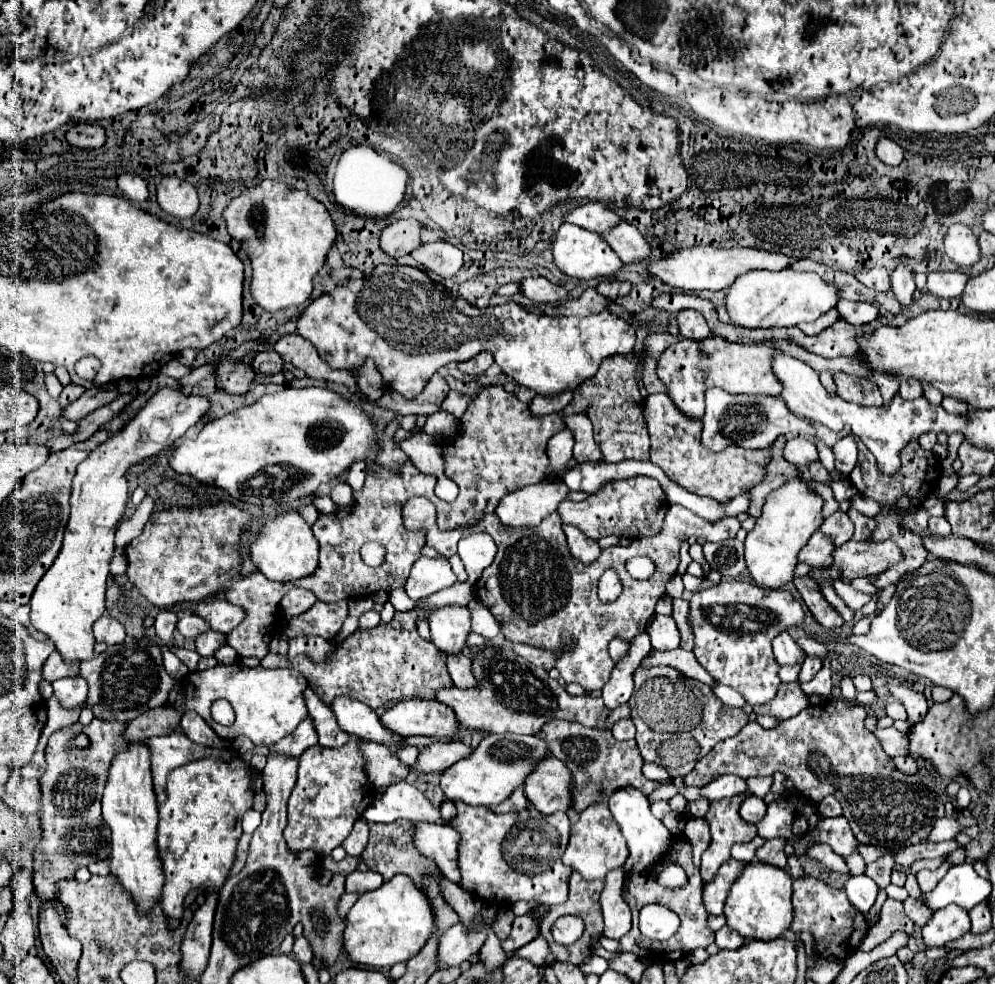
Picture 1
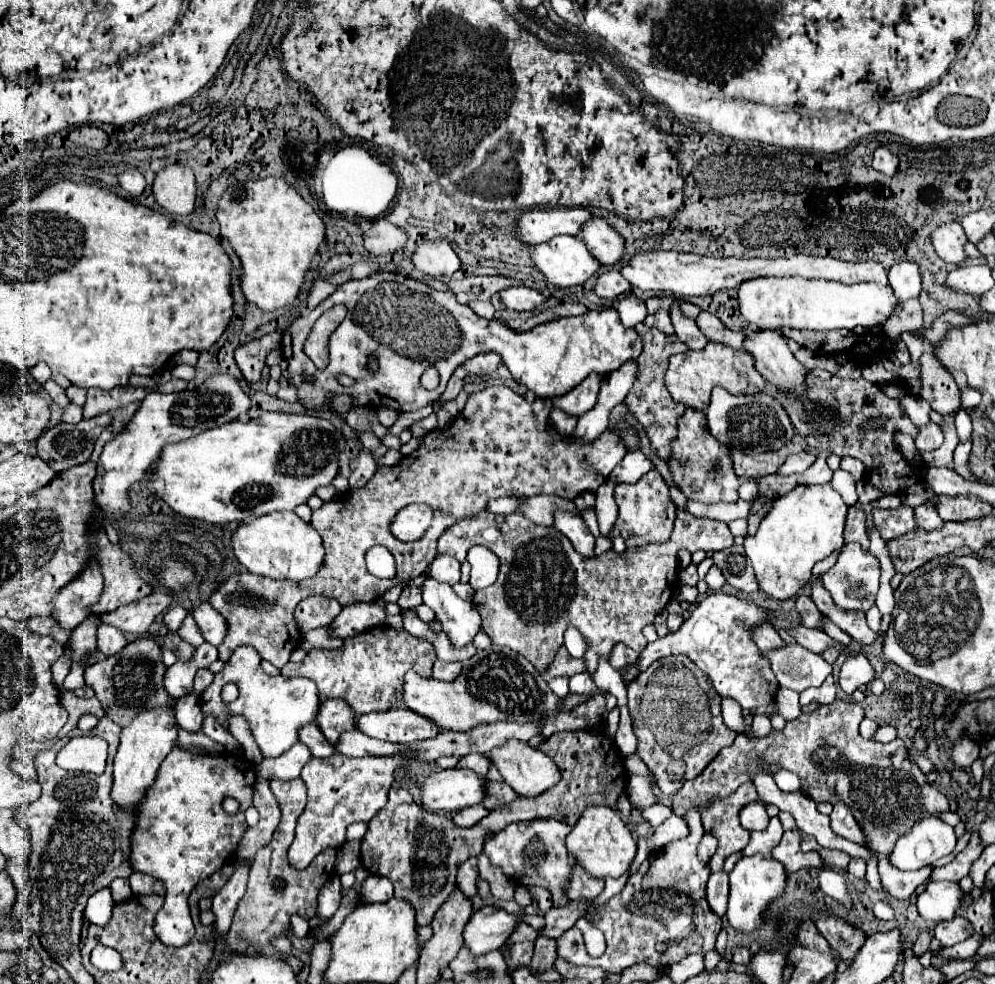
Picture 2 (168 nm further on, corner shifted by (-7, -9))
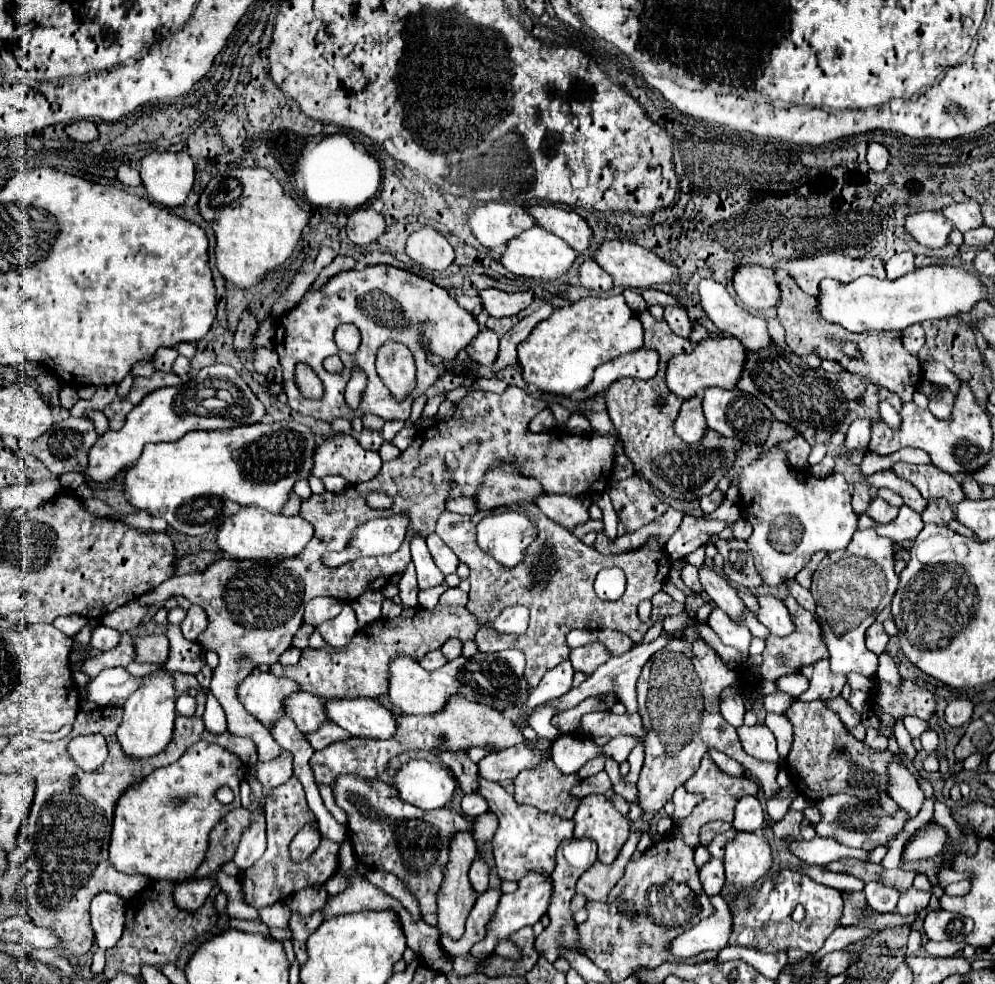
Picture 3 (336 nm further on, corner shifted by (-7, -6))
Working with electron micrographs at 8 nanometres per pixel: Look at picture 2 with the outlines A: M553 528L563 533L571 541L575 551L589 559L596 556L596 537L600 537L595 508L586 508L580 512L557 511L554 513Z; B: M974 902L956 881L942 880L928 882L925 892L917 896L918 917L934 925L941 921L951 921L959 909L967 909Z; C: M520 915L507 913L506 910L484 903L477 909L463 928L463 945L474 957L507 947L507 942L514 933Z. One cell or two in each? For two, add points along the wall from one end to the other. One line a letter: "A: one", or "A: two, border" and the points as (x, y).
A: two, border (580, 513), (584, 524), (595, 538)
B: one
C: one

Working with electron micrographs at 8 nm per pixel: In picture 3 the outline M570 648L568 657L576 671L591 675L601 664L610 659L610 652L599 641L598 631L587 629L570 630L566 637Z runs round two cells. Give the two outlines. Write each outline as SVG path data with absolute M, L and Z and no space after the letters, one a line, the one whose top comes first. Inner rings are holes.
M573 629L569 631L566 637L566 643L570 650L595 643L597 641L599 641L598 631L595 630Z
M597 641L574 650L571 649L568 657L576 671L591 675L598 666L610 659L609 653L602 642Z

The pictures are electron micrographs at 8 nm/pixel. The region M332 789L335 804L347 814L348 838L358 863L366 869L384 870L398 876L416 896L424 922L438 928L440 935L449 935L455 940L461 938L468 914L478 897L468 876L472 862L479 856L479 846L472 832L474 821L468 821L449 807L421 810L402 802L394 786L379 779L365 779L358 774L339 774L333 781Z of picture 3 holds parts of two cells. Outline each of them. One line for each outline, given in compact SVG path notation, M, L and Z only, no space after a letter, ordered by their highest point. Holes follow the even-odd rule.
M339 774L332 789L335 804L347 814L348 838L358 863L366 869L384 870L398 876L416 896L422 920L438 928L436 895L449 861L449 842L453 834L472 831L474 821L468 821L449 807L421 810L402 802L394 786L358 774Z
M471 830L453 834L452 841L449 842L449 861L447 861L444 878L436 895L438 932L440 935L449 935L450 938L457 940L461 938L465 930L468 914L478 897L478 892L473 888L468 876L472 862L479 856L478 848Z

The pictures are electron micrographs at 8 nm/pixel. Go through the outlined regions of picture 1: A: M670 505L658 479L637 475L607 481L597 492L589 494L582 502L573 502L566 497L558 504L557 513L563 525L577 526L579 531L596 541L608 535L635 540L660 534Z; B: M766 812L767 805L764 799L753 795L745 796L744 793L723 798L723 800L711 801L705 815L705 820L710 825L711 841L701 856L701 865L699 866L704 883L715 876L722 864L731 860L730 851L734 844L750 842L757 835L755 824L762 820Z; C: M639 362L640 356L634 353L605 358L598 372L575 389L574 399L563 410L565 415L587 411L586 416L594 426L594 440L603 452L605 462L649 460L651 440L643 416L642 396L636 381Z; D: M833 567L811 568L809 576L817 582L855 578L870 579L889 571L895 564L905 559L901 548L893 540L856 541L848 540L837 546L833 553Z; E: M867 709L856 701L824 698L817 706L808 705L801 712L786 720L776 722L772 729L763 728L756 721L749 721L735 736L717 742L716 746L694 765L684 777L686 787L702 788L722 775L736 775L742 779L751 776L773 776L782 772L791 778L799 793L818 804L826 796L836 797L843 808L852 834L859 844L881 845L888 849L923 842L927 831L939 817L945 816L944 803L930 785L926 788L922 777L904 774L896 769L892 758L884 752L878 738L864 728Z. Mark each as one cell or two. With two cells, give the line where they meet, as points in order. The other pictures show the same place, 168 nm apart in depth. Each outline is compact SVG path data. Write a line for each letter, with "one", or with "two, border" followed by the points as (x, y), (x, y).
A: one
B: two, border (746, 796), (741, 801), (738, 813), (746, 821), (754, 825)
C: one
D: one
E: one

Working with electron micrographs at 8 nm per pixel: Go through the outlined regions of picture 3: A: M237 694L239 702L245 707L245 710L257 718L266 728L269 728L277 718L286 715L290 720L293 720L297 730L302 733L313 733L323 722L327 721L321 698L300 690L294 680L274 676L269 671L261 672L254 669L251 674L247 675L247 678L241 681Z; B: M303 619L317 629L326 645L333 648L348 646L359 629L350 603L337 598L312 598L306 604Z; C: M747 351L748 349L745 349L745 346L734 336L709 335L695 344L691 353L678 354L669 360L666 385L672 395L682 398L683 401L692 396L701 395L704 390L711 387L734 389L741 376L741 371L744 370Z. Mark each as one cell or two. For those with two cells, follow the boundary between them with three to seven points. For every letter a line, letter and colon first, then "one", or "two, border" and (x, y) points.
A: two, border (299, 690), (292, 692), (283, 700), (283, 708), (286, 714)
B: two, border (344, 603), (336, 615), (323, 621), (316, 628)
C: one

